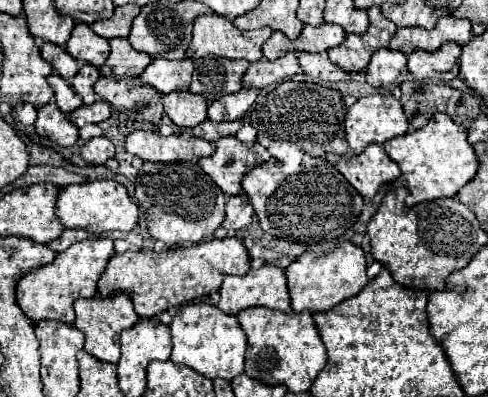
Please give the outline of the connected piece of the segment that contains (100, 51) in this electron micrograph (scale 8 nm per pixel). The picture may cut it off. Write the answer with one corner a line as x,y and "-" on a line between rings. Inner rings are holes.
77,23
65,49
79,61
101,67
109,57
109,41
95,35
89,25

